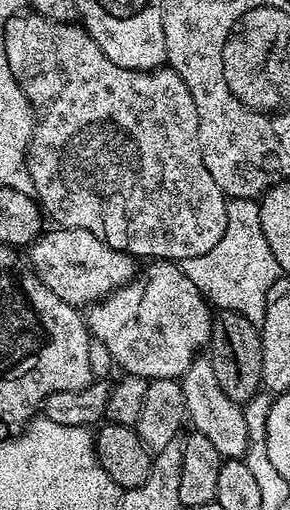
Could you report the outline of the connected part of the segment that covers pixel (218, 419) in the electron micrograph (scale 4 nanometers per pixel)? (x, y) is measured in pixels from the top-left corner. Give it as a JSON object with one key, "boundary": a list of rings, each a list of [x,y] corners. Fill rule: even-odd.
{"boundary":[[[197,358],[185,370],[181,378],[183,393],[185,394],[185,406],[187,407],[187,420],[196,429],[198,435],[204,436],[211,444],[212,449],[224,458],[243,458],[247,455],[247,448],[251,445],[249,438],[249,426],[245,426],[245,414],[240,405],[235,404],[217,386],[217,374],[213,374],[213,366],[210,359]]]}

